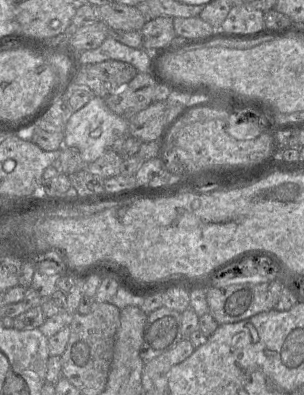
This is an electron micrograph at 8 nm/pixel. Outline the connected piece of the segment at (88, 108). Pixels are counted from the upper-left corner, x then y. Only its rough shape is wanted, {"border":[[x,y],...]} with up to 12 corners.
{"border":[[93,96],[72,112],[63,145],[89,164],[120,136],[129,120]]}

